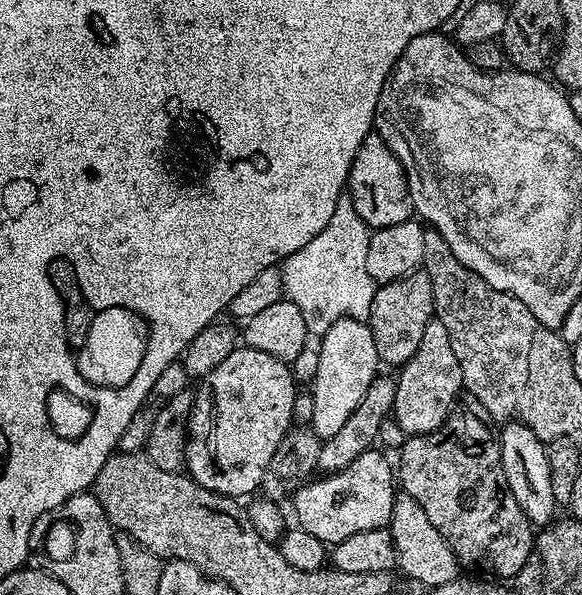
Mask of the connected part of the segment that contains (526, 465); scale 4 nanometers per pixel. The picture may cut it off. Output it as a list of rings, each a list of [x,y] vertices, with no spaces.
[[[507,422],[506,427],[497,436],[500,445],[500,457],[502,458],[502,468],[504,469],[504,477],[508,489],[512,493],[512,497],[516,497],[516,501],[520,505],[520,509],[524,509],[524,513],[530,518],[531,524],[535,528],[541,529],[555,522],[554,510],[556,504],[552,497],[552,477],[548,469],[548,447],[540,437],[536,437],[536,433],[532,433],[532,429],[528,429],[528,425]]]

